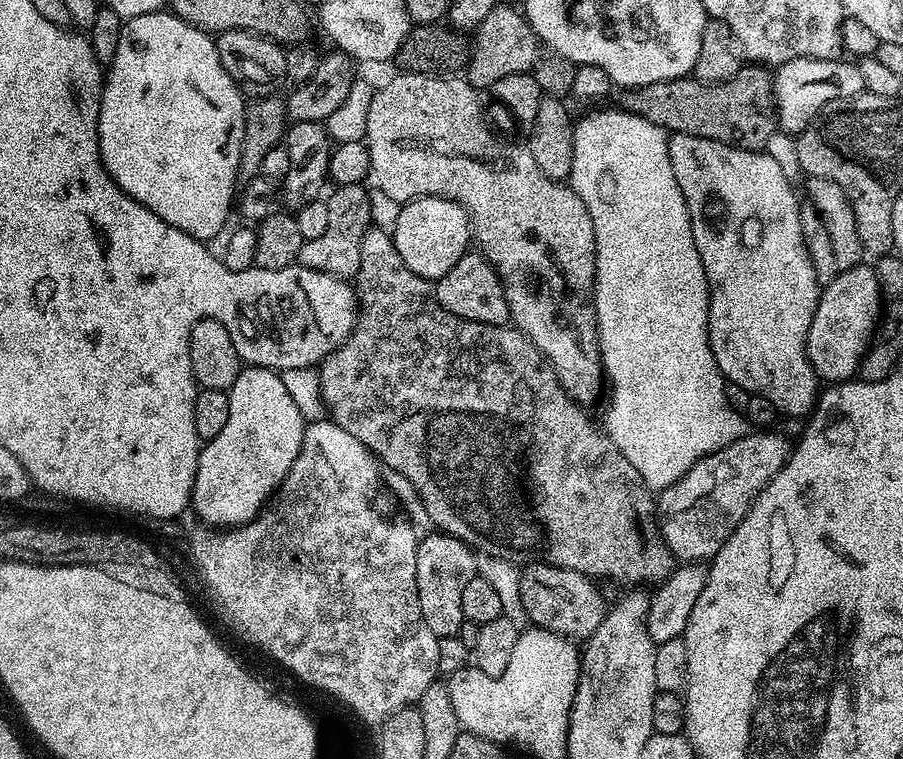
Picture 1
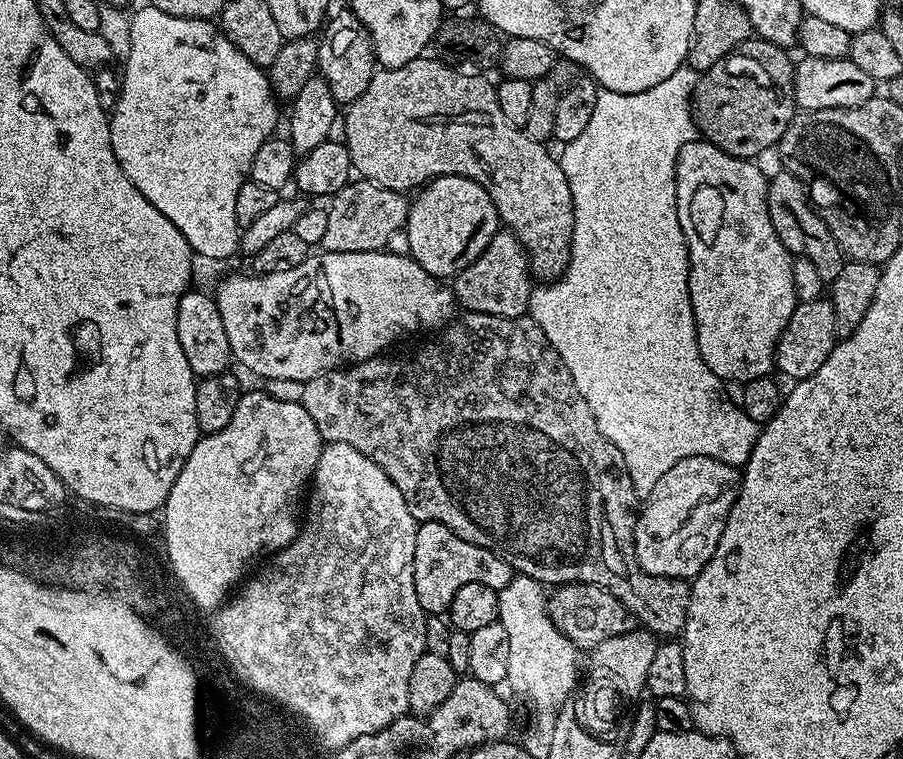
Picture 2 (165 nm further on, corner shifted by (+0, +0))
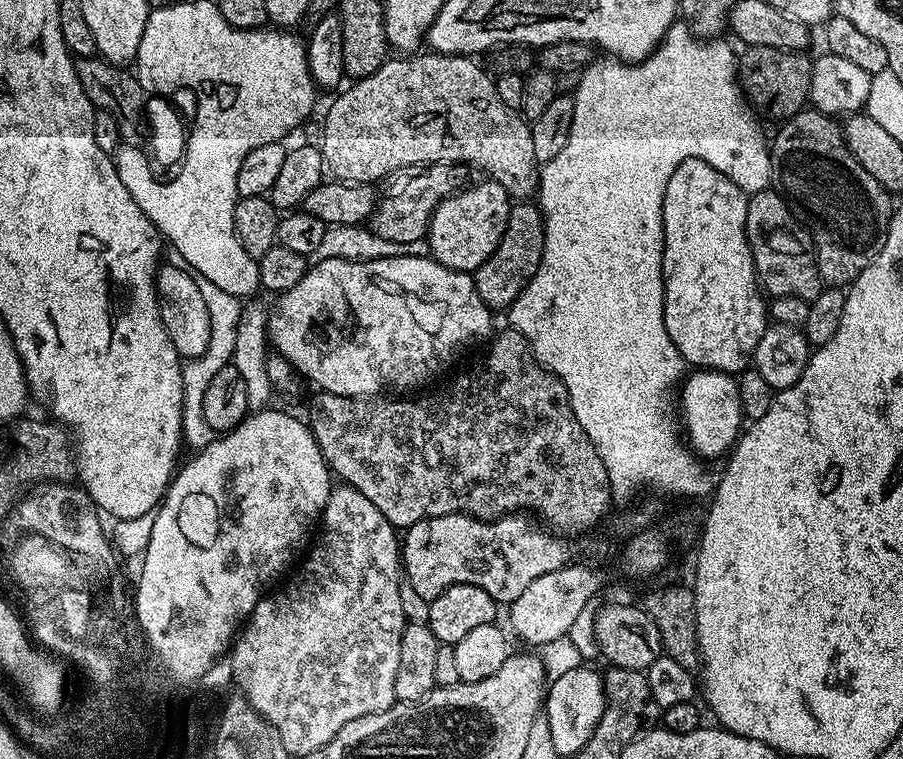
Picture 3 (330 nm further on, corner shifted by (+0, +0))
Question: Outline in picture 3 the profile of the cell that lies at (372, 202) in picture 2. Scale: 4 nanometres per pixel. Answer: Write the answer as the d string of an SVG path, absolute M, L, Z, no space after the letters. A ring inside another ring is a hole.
M441 162L429 164L413 172L401 170L395 173L387 181L388 189L382 192L376 201L376 209L372 211L370 217L372 232L378 234L378 238L386 238L399 244L425 239L434 210L446 198L469 187L468 172L470 173L470 168L467 164Z

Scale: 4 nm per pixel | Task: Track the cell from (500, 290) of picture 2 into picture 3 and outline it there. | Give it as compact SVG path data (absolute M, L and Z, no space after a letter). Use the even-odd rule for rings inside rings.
M513 203L506 230L502 234L502 242L498 242L494 254L490 254L490 258L486 258L486 262L482 262L482 266L478 266L474 273L476 289L487 308L507 310L515 302L530 278L534 278L543 249L544 214L540 211L539 203Z

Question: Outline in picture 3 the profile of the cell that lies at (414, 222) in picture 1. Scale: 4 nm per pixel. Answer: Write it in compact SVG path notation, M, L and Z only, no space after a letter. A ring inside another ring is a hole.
M485 179L483 183L478 185L477 188L469 186L456 192L450 198L443 200L434 210L426 239L432 259L442 266L453 268L459 272L475 273L476 268L482 266L482 262L486 262L486 258L490 258L490 254L494 254L498 242L502 242L502 234L506 230L506 222L513 201L510 199L507 190L496 180Z

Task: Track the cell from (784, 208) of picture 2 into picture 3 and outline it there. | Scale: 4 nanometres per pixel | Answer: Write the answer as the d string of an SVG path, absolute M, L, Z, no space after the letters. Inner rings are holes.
M765 190L753 192L748 196L748 209L746 210L746 226L744 227L748 235L748 245L752 251L752 261L756 267L757 277L762 285L763 291L769 297L793 296L811 301L818 298L822 291L822 281L816 269L816 254L813 245L807 235L800 236L802 233L801 225L791 208L788 201L776 190Z

